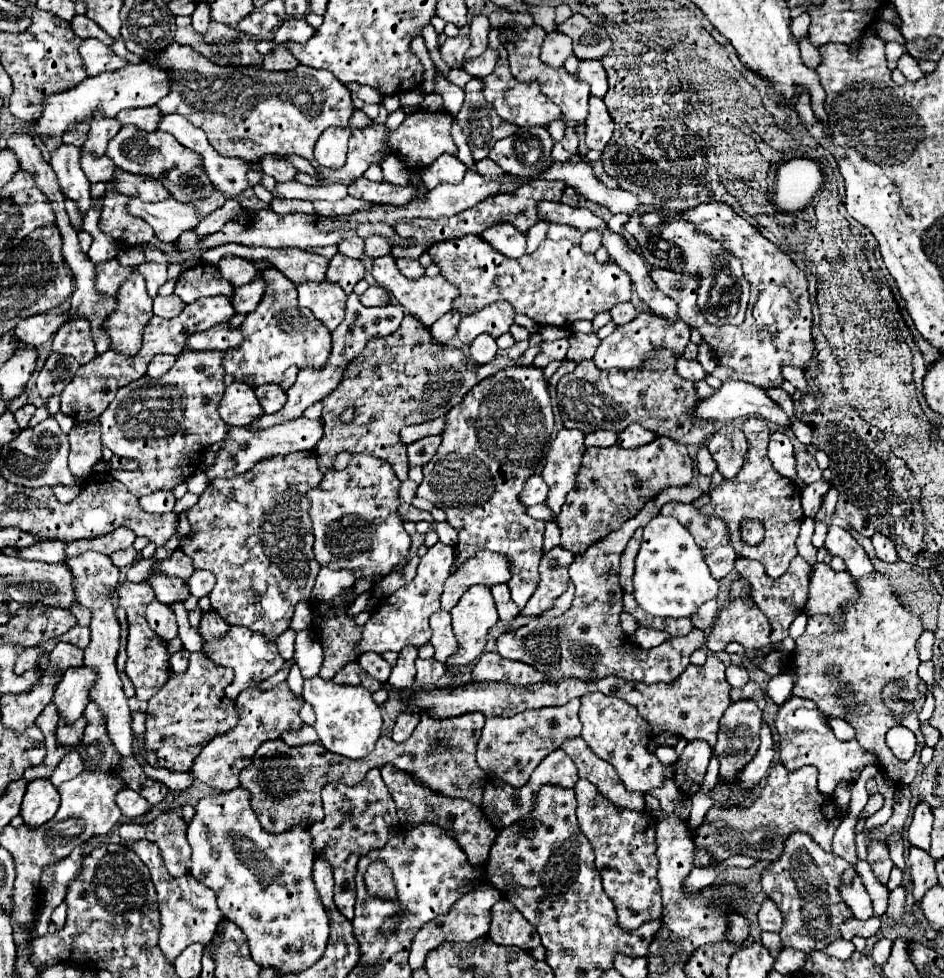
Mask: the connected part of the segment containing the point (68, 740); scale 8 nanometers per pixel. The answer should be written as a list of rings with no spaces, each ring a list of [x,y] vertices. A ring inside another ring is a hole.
[[[84,718],[76,720],[74,724],[58,724],[58,730],[56,730],[58,744],[62,744],[66,748],[76,748],[82,742],[84,726],[86,726]]]

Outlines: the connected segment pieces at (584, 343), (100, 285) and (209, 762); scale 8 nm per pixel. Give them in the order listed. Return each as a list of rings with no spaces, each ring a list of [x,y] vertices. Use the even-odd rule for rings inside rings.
[[[574,332],[570,336],[570,348],[568,348],[568,356],[570,360],[588,360],[588,358],[594,358],[594,352],[600,344],[600,338],[596,334],[580,334],[580,332]]]
[[[118,260],[96,264],[96,290],[102,296],[114,296],[114,292],[118,292],[118,284],[122,284],[122,280],[126,280],[134,270],[134,266],[122,266]]]
[[[280,684],[268,692],[262,692],[258,688],[250,688],[250,690],[242,692],[236,698],[238,724],[230,732],[226,732],[222,736],[214,736],[214,740],[210,740],[202,748],[202,752],[198,754],[198,760],[194,760],[194,766],[190,772],[204,784],[214,786],[216,790],[222,790],[222,792],[234,790],[238,786],[240,770],[250,764],[256,748],[262,742],[280,738],[284,732],[298,732],[304,726],[304,722],[298,714],[302,704],[304,704],[304,700],[300,696],[292,694],[288,684]]]

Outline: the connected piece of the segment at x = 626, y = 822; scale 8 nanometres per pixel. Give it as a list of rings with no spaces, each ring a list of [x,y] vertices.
[[[578,780],[574,792],[578,800],[578,822],[596,852],[596,868],[600,872],[604,892],[616,906],[618,926],[630,932],[650,920],[661,918],[662,900],[656,880],[658,858],[654,848],[656,818],[650,814],[640,816],[638,812],[616,808],[612,802],[602,798],[594,784],[586,780]]]

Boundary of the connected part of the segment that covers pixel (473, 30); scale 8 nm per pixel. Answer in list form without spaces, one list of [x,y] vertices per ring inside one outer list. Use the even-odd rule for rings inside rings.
[[[478,14],[478,16],[472,18],[472,22],[470,22],[468,28],[470,28],[468,40],[472,42],[472,46],[466,52],[466,58],[464,60],[474,58],[474,56],[480,56],[488,48],[488,28],[490,28],[490,22],[488,22],[488,18],[484,14]]]

